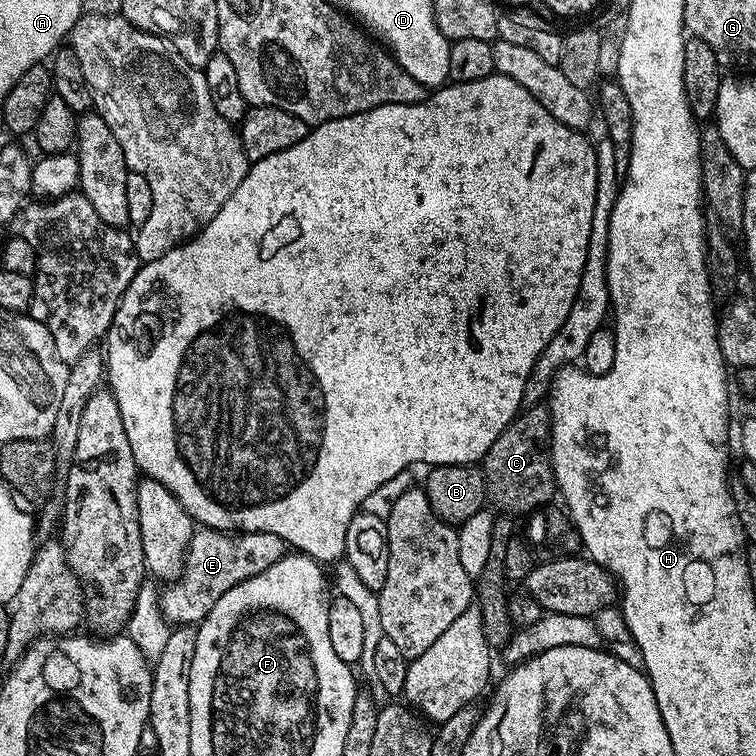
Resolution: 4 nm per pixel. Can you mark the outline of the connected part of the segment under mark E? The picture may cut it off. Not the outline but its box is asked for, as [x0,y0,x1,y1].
[162,527,286,626]

